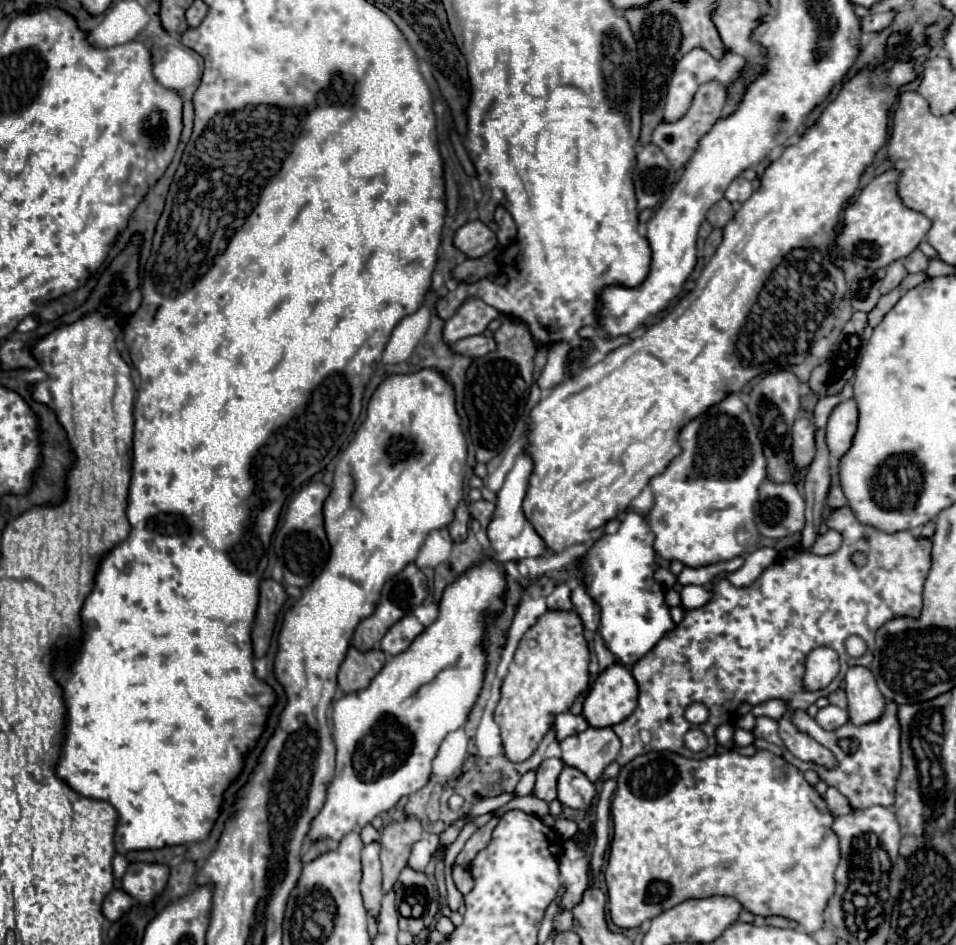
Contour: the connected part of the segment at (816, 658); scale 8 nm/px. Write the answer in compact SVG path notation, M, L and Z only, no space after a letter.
M818 646L806 656L804 666L806 666L804 678L802 678L804 688L810 692L816 692L826 688L836 678L840 668L840 658L832 648Z

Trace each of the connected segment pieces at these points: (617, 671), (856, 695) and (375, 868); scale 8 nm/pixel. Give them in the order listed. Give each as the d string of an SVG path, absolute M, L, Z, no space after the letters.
M612 664L594 680L582 716L592 728L610 728L628 718L638 702L638 686L630 670L622 664Z
M852 666L846 672L844 682L846 682L848 712L852 724L862 726L880 720L886 710L886 698L882 698L870 668Z
M370 842L364 846L362 850L362 896L364 896L364 904L366 908L378 916L378 906L382 900L382 874L380 874L380 844L378 842Z

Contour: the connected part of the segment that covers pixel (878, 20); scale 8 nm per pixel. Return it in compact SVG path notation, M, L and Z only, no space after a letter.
M886 10L880 14L872 14L862 18L862 32L880 32L886 26L890 26L896 18L896 10Z

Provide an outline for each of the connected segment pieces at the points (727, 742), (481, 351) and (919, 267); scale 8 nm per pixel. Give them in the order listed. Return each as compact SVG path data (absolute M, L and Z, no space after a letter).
M730 724L720 726L720 728L716 730L716 740L718 740L718 744L724 746L726 750L734 748L734 746L736 746L736 744L734 744L734 728L732 728Z
M468 336L468 338L462 338L454 344L450 344L450 348L456 354L476 358L476 356L484 356L484 354L492 352L494 350L494 340L486 338L486 336Z
M914 250L910 256L904 258L904 266L908 272L922 272L928 268L928 258L920 250Z

